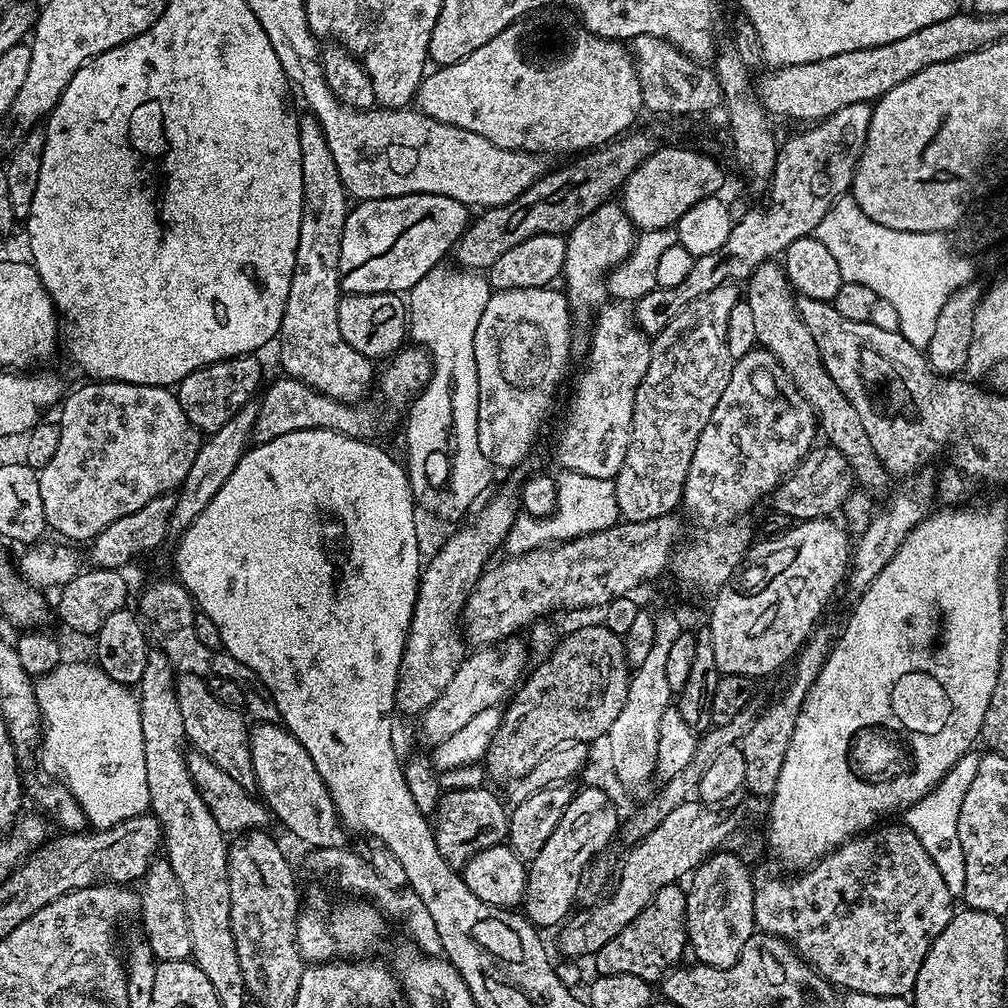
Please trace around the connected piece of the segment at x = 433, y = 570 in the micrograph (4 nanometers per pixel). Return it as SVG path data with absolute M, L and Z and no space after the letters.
M515 491L512 492L500 492L480 513L476 516L476 521L473 524L465 523L463 526L465 528L460 528L444 545L441 546L440 552L436 552L432 556L432 561L425 563L423 565L422 571L420 573L420 588L416 592L416 605L414 606L414 614L412 615L412 625L408 631L408 641L404 647L404 653L402 654L402 662L400 663L400 677L396 683L396 712L399 715L413 716L413 718L419 717L425 710L430 707L434 702L438 702L438 698L442 698L442 694L446 690L446 686L450 686L450 682L454 679L454 674L458 674L458 666L462 666L466 655L466 641L462 635L462 617L464 614L464 603L468 601L468 595L474 590L474 586L478 582L478 578L483 574L484 571L489 567L490 561L493 559L492 551L495 548L499 549L506 537L508 537L508 531L510 526L514 526L518 515L518 496Z

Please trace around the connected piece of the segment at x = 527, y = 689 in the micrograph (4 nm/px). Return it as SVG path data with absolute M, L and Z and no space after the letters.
M596 622L585 628L574 629L558 644L551 649L553 652L549 654L548 661L519 685L510 703L503 709L500 725L488 747L486 757L486 772L491 779L493 776L496 780L504 780L503 782L520 780L530 774L530 770L534 770L534 766L538 766L538 762L542 762L542 758L550 754L550 750L558 750L558 746L572 740L588 744L599 736L600 739L607 737L610 726L614 726L614 718L618 718L622 706L626 706L630 665L624 656L622 637L611 632L604 623Z

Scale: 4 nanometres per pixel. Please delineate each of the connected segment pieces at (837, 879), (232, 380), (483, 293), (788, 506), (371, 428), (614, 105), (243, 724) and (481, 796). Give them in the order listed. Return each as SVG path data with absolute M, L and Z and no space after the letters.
M899 826L900 828L884 827L877 827L875 830L869 830L851 840L847 840L839 848L834 849L830 855L822 857L807 870L801 871L797 875L800 876L797 880L779 880L776 876L768 876L765 880L757 879L755 881L754 918L759 931L788 941L818 975L824 977L829 984L837 989L861 992L871 996L907 997L916 985L918 970L922 970L922 962L926 958L934 938L938 938L938 934L942 934L942 930L946 930L946 926L953 918L954 907L952 908L952 904L954 904L954 898L950 894L950 890L946 890L946 882L942 878L942 874L938 874L938 866L934 866L930 854L926 854L922 842L918 842L916 835L907 826Z
M255 355L235 356L229 360L220 360L216 364L207 364L205 368L194 370L181 380L175 389L176 400L182 406L186 418L194 425L197 432L211 434L217 432L242 406L246 406L255 396L260 384L260 364Z
M437 266L431 268L429 272L416 283L406 296L406 307L410 313L410 340L413 345L424 348L428 355L432 357L432 377L424 388L424 391L412 402L407 409L408 415L408 481L412 484L412 495L416 498L416 503L421 509L424 508L432 516L437 516L440 520L460 520L465 519L464 511L487 490L492 484L493 464L482 454L482 446L478 446L478 366L474 362L474 334L478 330L478 322L482 322L482 314L486 310L486 302L492 297L493 289L487 279L479 271L461 270L459 267L444 268Z
M829 446L813 447L812 451L805 456L804 461L781 482L770 497L771 507L775 511L786 514L793 522L802 520L822 520L831 517L831 512L839 513L848 500L848 495L854 491L854 479L851 469L848 468L847 460L836 448Z
M279 378L259 399L260 409L256 419L254 440L256 444L265 444L282 434L307 428L325 428L338 434L346 434L355 440L375 441L376 431L380 428L380 416L372 408L363 408L363 403L344 404L341 400L330 398L321 392L315 392L309 384L291 378Z
M541 10L530 12L521 20L516 20L502 34L494 34L486 46L478 46L474 54L462 58L453 64L445 64L437 67L436 72L429 71L416 91L415 103L419 111L426 113L430 118L438 122L446 122L458 126L462 130L470 130L474 134L482 134L494 146L508 148L511 152L535 152L537 154L549 154L548 152L572 152L571 154L583 154L593 148L601 147L627 133L633 127L636 115L642 112L642 96L638 86L638 74L636 73L636 62L632 58L631 51L621 41L607 40L601 36L595 36L588 32L579 23L571 24L559 16L556 10Z
M177 675L176 693L178 694L178 706L182 709L182 726L188 735L187 743L195 751L210 758L214 766L226 770L226 774L230 774L230 778L234 778L238 786L249 790L255 789L257 787L256 774L248 741L250 724L245 713L238 708L222 706L222 702L218 702L218 698L210 694L208 682L204 676Z
M488 786L452 788L443 793L439 809L434 816L434 831L438 850L449 866L457 870L463 869L464 863L474 858L474 854L507 841L510 812L507 807L504 809L505 801L501 800Z

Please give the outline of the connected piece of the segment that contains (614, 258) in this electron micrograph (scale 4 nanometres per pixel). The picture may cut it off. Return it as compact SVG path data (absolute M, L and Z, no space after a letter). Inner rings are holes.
M616 202L598 206L567 233L562 288L568 297L568 307L573 313L591 313L609 299L604 277L627 258L633 244L636 243L637 235L631 218Z

